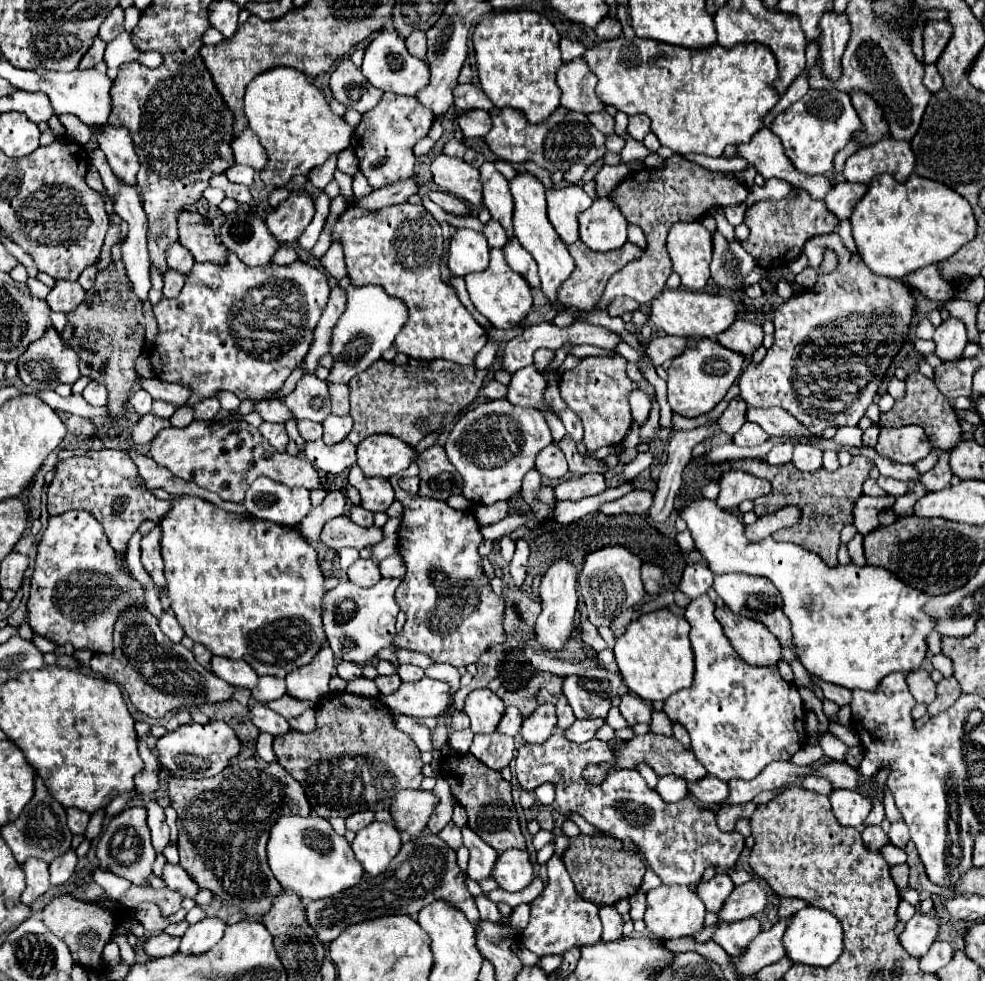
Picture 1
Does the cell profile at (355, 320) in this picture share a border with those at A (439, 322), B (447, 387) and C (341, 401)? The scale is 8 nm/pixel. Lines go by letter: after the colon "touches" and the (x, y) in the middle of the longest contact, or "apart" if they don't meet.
A: touches (390, 295)
B: touches (364, 370)
C: touches (336, 383)

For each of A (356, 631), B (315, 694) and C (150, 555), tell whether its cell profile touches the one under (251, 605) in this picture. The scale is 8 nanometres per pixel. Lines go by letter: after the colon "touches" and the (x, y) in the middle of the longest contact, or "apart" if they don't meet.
A: touches (322, 618)
B: touches (306, 664)
C: touches (161, 555)

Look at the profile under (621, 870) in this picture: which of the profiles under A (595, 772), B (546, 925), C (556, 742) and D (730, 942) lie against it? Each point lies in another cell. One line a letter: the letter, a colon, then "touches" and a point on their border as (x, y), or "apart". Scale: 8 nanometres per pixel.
A: apart
B: touches (574, 884)
C: touches (612, 836)
D: apart

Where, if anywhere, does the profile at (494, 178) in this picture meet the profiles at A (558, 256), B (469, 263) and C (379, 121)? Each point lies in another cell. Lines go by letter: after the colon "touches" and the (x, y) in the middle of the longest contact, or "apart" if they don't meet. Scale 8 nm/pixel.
A: touches (512, 208)
B: apart
C: apart

